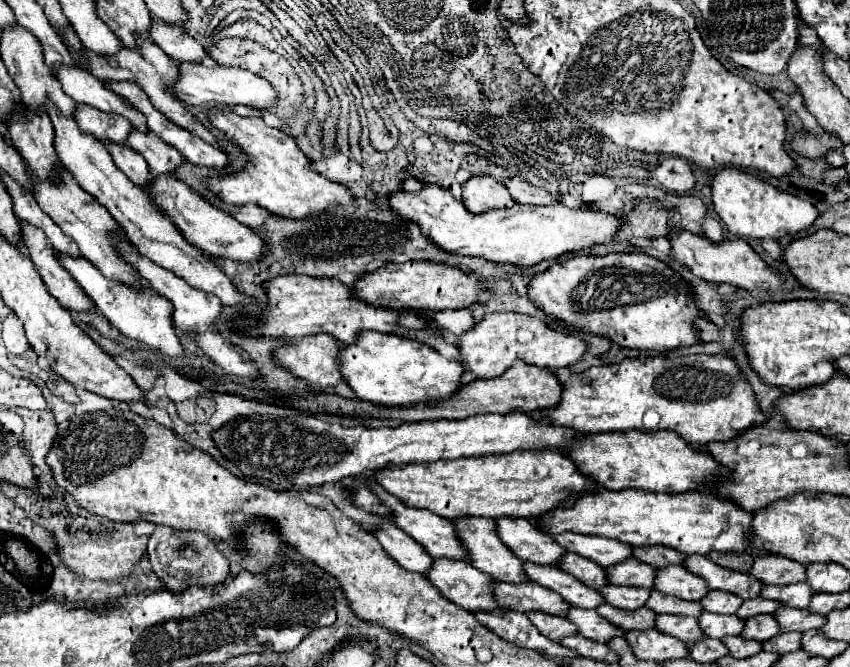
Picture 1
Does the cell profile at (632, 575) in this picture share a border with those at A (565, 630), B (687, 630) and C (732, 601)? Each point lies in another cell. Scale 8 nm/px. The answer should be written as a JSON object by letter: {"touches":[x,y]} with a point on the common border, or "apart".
{"A":"apart","B":"apart","C":"apart"}

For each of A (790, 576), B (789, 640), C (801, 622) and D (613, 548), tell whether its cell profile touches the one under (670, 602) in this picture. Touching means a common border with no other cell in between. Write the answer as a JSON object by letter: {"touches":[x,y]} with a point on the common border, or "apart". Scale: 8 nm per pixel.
{"A":"apart","B":"apart","C":"apart","D":"apart"}

